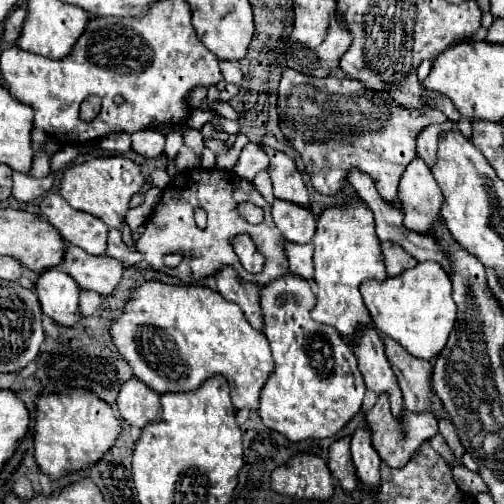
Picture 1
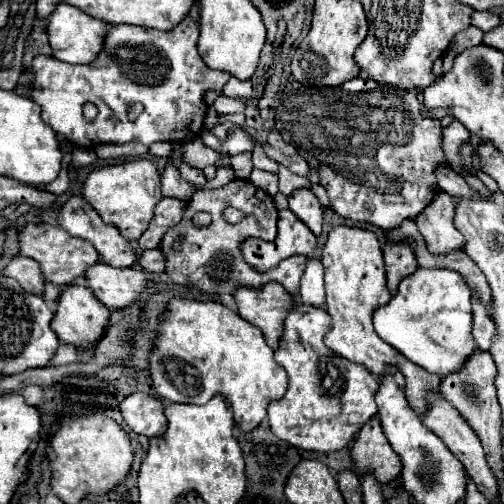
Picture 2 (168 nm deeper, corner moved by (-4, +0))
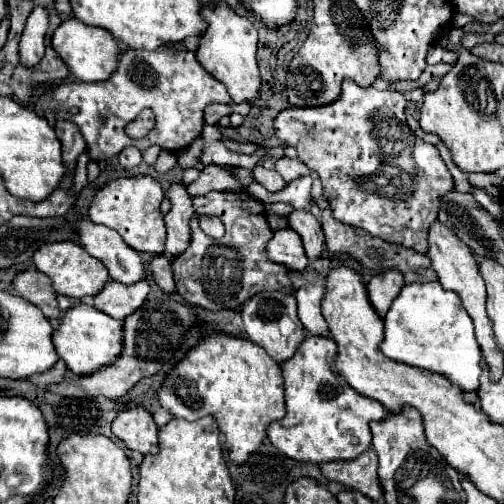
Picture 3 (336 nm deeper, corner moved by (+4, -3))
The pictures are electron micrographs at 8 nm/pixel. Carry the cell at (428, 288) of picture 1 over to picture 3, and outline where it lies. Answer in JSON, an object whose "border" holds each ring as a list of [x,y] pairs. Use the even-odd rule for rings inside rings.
{"border":[[[438,281],[408,283],[402,287],[400,295],[392,301],[390,311],[384,317],[384,339],[380,343],[380,349],[386,357],[394,361],[402,361],[406,365],[416,365],[420,369],[440,373],[464,391],[478,391],[482,351],[474,337],[472,319],[466,315],[460,297],[454,291],[446,291]]]}

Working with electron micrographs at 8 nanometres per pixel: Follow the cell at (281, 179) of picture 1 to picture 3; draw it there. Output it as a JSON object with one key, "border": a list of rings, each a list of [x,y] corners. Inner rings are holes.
{"border":[[[294,209],[288,215],[288,225],[302,237],[308,259],[320,257],[322,247],[324,247],[324,233],[322,233],[320,221],[310,211]]]}

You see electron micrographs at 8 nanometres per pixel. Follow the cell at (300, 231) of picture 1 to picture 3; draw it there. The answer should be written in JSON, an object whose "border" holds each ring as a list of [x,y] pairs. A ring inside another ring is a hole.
{"border":[[[290,227],[276,229],[266,245],[266,257],[274,263],[282,263],[292,271],[304,271],[308,267],[308,257],[302,247],[300,235]]]}

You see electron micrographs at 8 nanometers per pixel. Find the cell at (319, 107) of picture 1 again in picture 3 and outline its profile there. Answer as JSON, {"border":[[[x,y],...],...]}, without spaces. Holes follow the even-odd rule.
{"border":[[[342,81],[342,93],[336,101],[322,107],[288,107],[274,119],[274,133],[284,145],[292,145],[298,151],[310,171],[318,173],[326,201],[332,215],[352,227],[364,229],[374,237],[380,237],[402,247],[416,247],[426,253],[426,235],[430,223],[438,217],[440,197],[454,189],[452,175],[438,155],[436,145],[420,139],[406,123],[406,95],[394,89],[358,87],[352,81]]]}

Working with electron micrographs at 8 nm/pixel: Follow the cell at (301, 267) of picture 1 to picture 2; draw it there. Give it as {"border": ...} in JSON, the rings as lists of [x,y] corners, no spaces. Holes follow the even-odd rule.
{"border":[[[312,258],[300,280],[300,302],[312,306],[324,306],[324,268],[322,262]]]}

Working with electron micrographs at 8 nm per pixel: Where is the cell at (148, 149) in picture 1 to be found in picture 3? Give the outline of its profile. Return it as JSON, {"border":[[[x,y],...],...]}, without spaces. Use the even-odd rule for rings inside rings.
{"border":[[[170,183],[164,197],[172,203],[172,209],[164,216],[166,226],[165,254],[168,257],[180,255],[190,241],[190,219],[194,217],[192,195],[184,183]]]}

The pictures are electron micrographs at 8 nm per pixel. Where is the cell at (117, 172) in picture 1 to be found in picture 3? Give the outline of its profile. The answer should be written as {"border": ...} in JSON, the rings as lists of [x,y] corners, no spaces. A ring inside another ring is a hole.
{"border":[[[150,175],[116,177],[94,191],[94,199],[90,203],[88,217],[94,223],[106,225],[106,227],[118,231],[120,237],[136,251],[160,255],[160,253],[164,253],[164,239],[166,239],[164,217],[160,213],[162,199],[164,199],[164,191],[162,191],[160,183],[156,179],[152,179]]]}

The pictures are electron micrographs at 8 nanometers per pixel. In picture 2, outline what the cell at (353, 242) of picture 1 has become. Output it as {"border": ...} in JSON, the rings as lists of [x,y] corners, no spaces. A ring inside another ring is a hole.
{"border":[[[336,226],[328,234],[328,242],[322,252],[322,264],[326,272],[326,310],[332,318],[332,330],[326,334],[326,346],[346,360],[366,366],[376,376],[384,376],[388,366],[396,366],[406,378],[406,398],[412,410],[422,416],[430,408],[428,394],[440,390],[442,376],[430,374],[424,368],[416,366],[400,352],[396,352],[390,344],[382,342],[374,332],[372,312],[390,300],[378,238],[370,230],[366,232],[360,228]]]}

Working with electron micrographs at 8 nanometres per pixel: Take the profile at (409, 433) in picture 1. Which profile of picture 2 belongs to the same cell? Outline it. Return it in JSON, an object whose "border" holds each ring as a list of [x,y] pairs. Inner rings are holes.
{"border":[[[368,420],[352,444],[350,456],[358,474],[372,474],[380,484],[388,484],[398,478],[402,466],[396,452],[390,448],[380,422]]]}

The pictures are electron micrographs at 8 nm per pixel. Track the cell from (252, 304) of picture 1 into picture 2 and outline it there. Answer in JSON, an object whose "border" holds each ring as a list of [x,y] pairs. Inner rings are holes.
{"border":[[[268,282],[260,290],[240,288],[234,298],[238,304],[238,314],[252,326],[260,328],[266,342],[276,350],[284,332],[288,308],[296,304],[296,298],[288,294],[278,282]]]}

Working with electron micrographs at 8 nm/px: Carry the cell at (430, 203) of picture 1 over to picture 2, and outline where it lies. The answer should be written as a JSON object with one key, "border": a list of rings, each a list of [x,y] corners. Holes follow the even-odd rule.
{"border":[[[438,192],[434,202],[416,218],[416,226],[432,254],[450,254],[464,248],[464,236],[454,226],[454,210],[452,198]]]}

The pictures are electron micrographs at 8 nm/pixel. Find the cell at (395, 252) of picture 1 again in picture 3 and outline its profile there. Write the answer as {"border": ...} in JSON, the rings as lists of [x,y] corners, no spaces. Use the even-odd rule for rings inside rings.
{"border":[[[386,269],[384,273],[378,273],[368,283],[368,297],[372,299],[372,305],[380,315],[384,317],[392,299],[400,293],[404,285],[404,277],[398,269]]]}

